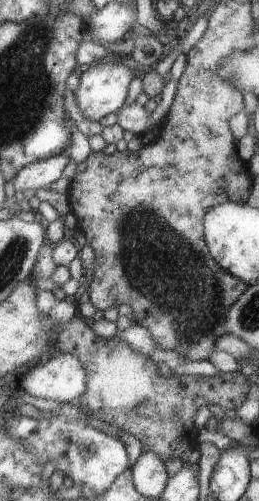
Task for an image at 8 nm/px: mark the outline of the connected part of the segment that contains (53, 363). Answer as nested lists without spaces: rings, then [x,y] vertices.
[[[54,351],[42,365],[31,366],[29,372],[22,372],[20,389],[40,399],[70,404],[85,393],[86,381],[86,367],[80,359]]]

